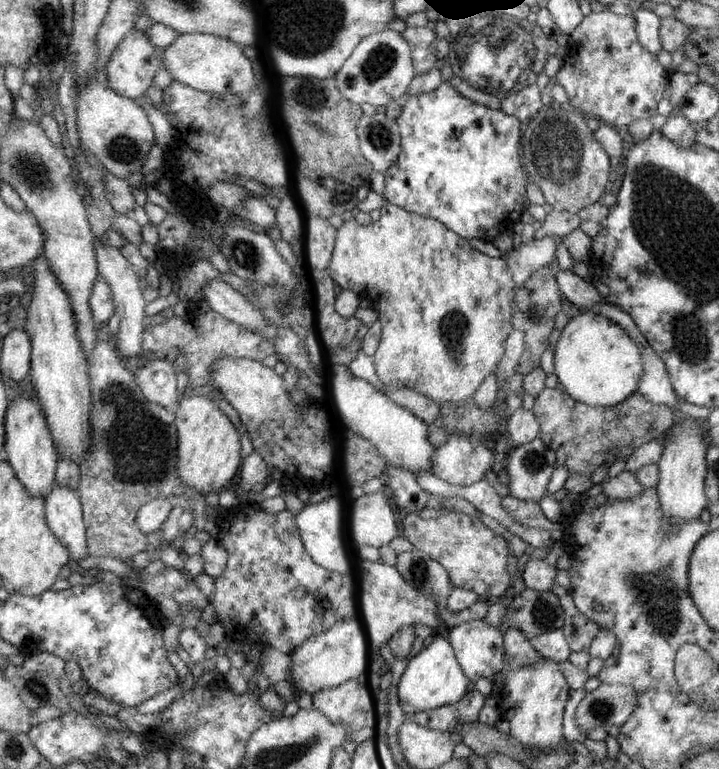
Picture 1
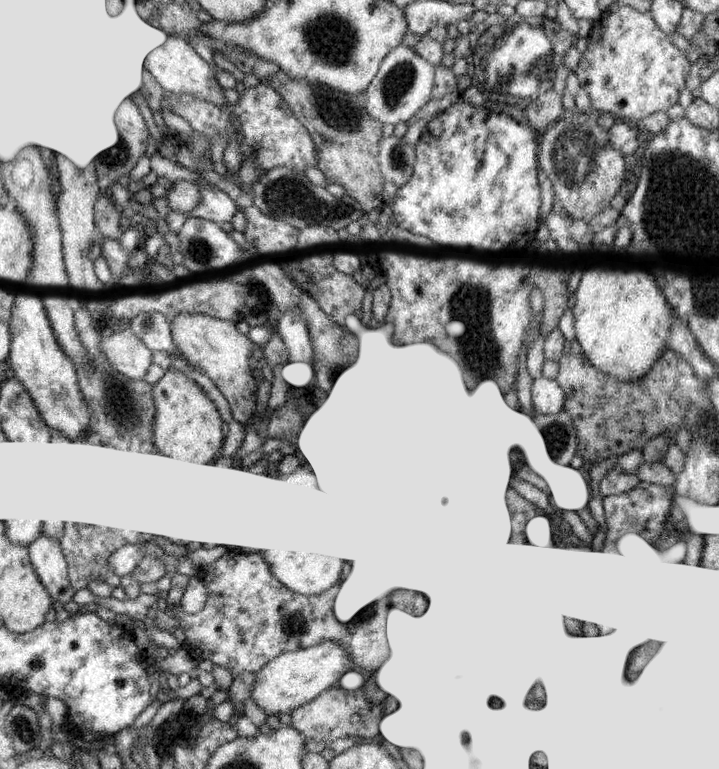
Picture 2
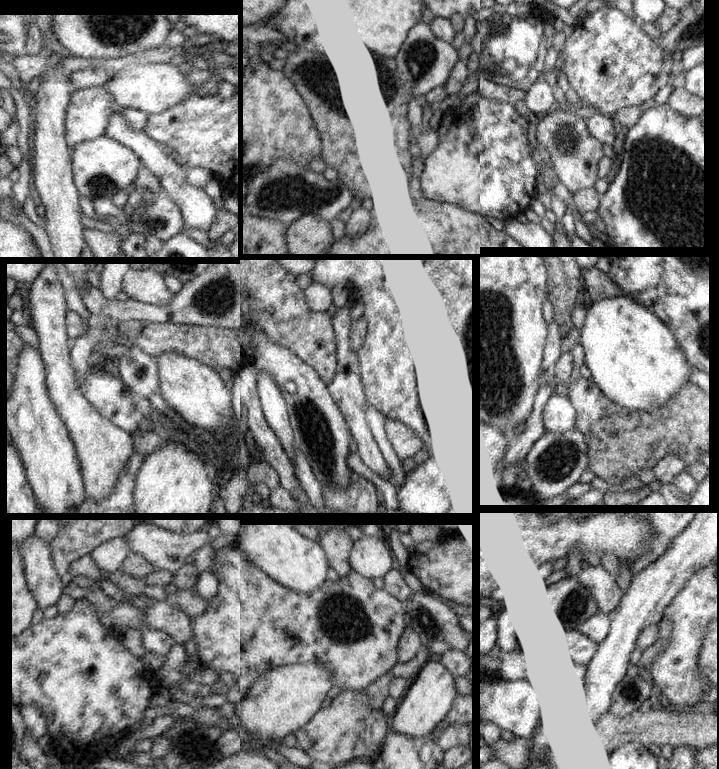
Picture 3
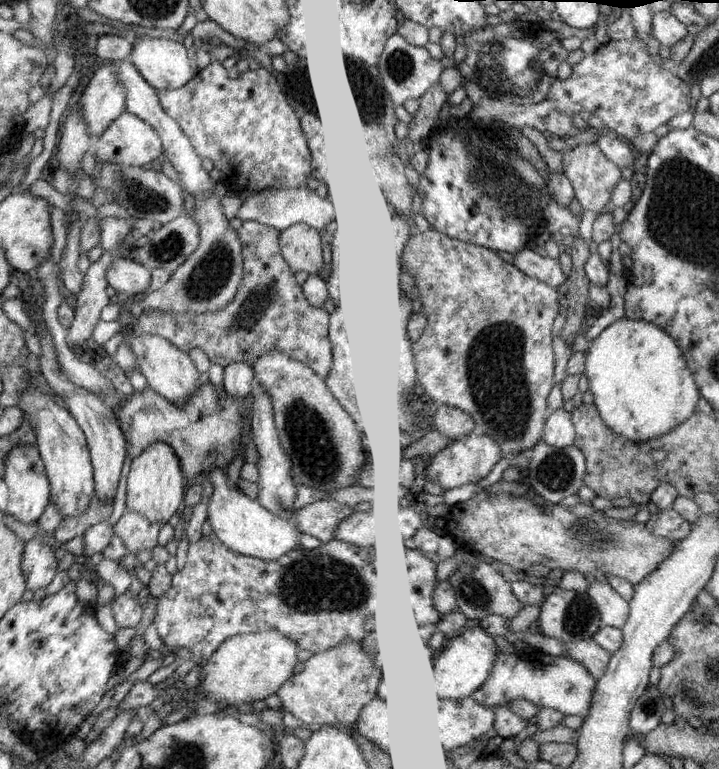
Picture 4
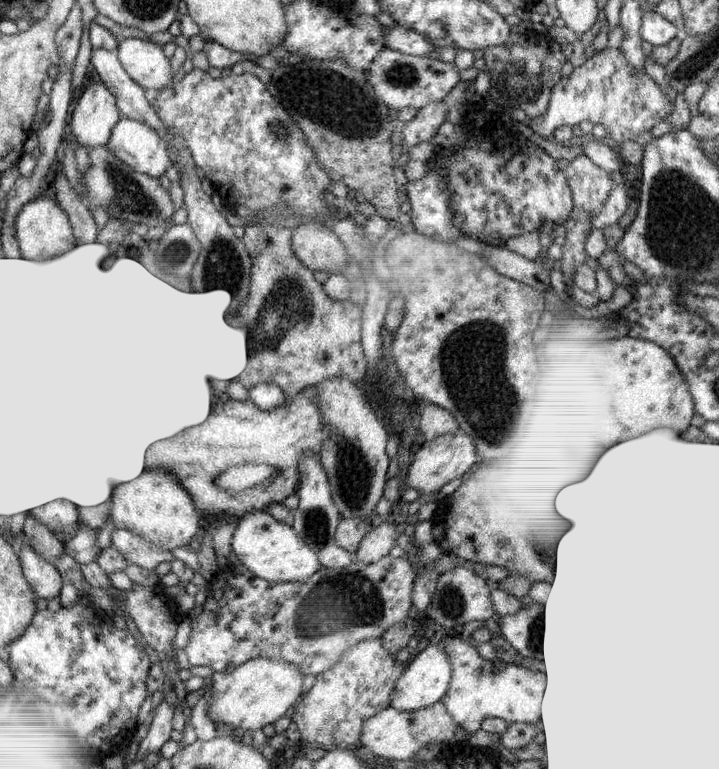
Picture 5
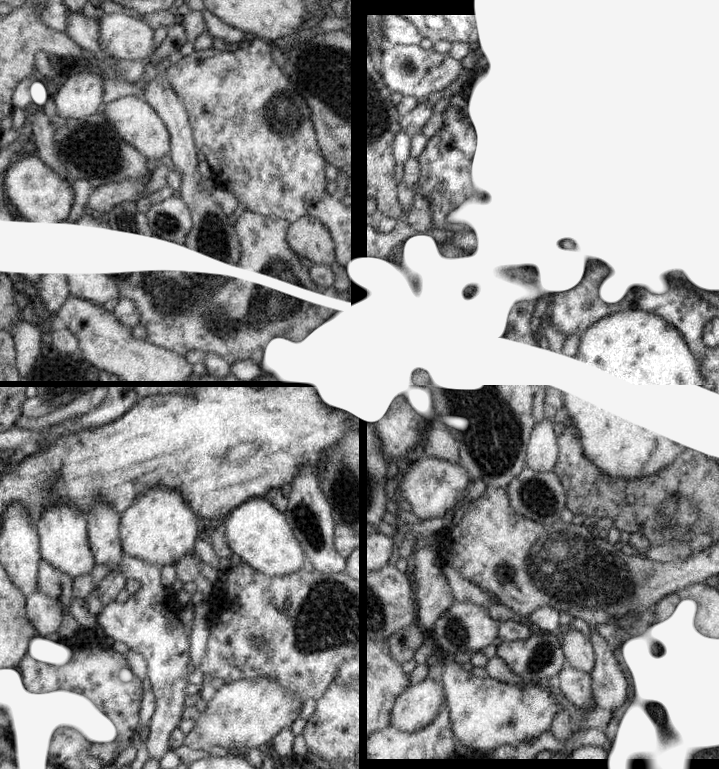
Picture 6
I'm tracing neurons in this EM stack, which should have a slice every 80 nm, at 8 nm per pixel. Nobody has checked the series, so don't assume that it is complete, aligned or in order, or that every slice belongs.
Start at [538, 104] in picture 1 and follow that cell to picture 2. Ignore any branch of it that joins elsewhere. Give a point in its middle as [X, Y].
[544, 111]

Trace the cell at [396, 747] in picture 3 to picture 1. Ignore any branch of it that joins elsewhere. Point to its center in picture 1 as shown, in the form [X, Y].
[427, 751]

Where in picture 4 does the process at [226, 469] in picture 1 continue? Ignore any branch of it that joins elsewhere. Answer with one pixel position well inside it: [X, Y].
[156, 483]

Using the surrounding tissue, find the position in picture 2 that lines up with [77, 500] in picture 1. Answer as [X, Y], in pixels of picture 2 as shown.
[61, 535]

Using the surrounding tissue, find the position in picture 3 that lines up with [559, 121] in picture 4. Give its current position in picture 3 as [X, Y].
[544, 100]

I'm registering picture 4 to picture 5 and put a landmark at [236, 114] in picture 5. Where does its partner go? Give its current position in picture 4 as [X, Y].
[248, 110]

